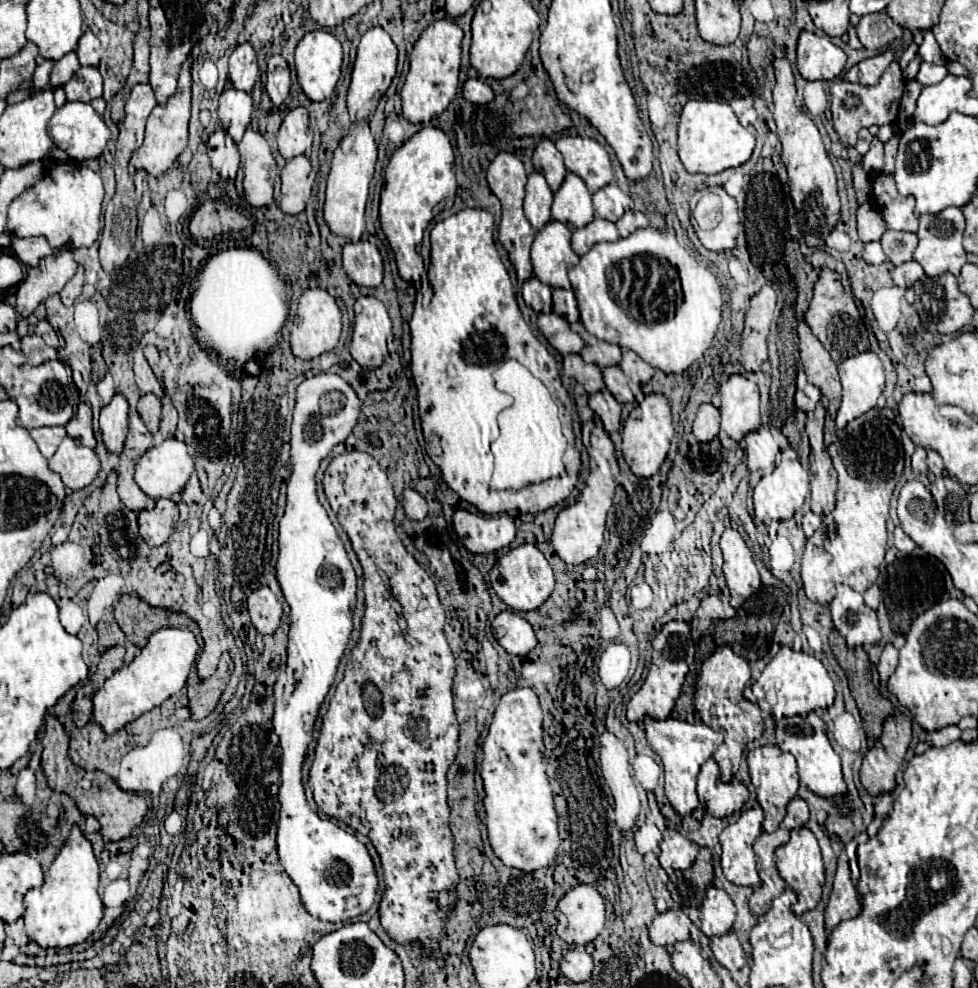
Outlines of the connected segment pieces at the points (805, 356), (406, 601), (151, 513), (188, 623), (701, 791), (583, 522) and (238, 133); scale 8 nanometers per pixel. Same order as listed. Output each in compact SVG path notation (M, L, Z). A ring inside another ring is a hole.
M798 322L798 336L800 336L800 358L802 358L802 366L804 366L804 372L808 376L808 380L818 386L822 390L822 394L830 400L830 406L828 406L828 414L826 414L826 422L828 422L828 428L830 428L830 422L834 422L836 418L836 412L838 412L838 406L840 406L840 378L838 378L838 370L836 370L836 362L830 358L828 350L818 342L818 338L812 334L812 330L806 326L806 322Z
M344 452L328 464L322 486L362 564L366 610L360 640L350 652L344 678L322 718L308 786L318 810L368 836L378 850L386 882L380 902L380 922L388 936L400 944L420 940L438 950L442 924L456 904L454 888L458 880L452 854L452 832L448 826L450 810L446 804L446 770L458 752L458 720L452 706L452 678L456 664L444 636L446 616L434 582L406 552L394 530L392 520L398 500L380 464L368 452ZM392 602L400 604L402 616L406 618L406 632L416 640L414 644L406 644Z
M160 498L152 510L142 510L138 514L140 536L148 546L164 544L174 532L176 522L178 522L178 506L176 502L166 498Z
M122 594L116 604L114 616L116 616L118 626L124 630L126 638L140 648L146 646L152 632L164 626L188 628L190 632L194 632L200 638L198 624L190 620L186 614L150 606L148 602L142 602L142 598L138 598L136 594Z
M710 758L698 776L698 798L704 802L706 810L714 818L726 818L734 812L740 812L744 802L748 800L748 790L744 784L726 784L720 780L718 764Z
M592 420L592 428L588 430L588 424L584 426L584 446L590 454L590 476L586 480L586 488L578 496L576 504L572 508L566 508L558 514L556 526L552 532L552 546L556 554L566 564L586 564L592 558L596 558L602 542L604 542L604 530L606 530L606 512L612 506L612 496L616 490L616 476L620 469L614 454L614 444L608 434L602 428L602 422Z
M226 82L226 90L220 96L220 106L218 106L218 118L226 132L238 142L250 124L252 118L252 96L246 94L244 90L234 90L230 82Z

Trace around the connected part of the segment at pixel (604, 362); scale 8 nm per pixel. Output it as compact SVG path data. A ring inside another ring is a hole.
M580 322L574 324L574 330L576 330L576 332L582 336L582 340L584 340L584 350L582 350L580 354L582 354L582 358L584 358L586 362L594 362L594 364L600 366L600 368L614 366L614 364L620 362L622 354L620 354L620 348L618 348L616 344L602 342L602 340L598 340L596 336L588 334L588 332L580 326Z

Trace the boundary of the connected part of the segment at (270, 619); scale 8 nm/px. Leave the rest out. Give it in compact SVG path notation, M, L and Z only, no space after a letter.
M260 586L248 596L248 612L260 634L272 634L280 626L282 604L268 586Z

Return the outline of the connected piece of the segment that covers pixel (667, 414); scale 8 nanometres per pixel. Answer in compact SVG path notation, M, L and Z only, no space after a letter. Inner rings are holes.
M648 394L640 406L636 406L626 422L624 422L624 430L622 430L622 454L624 460L628 462L630 470L636 476L652 476L658 472L658 468L662 466L668 448L670 448L670 440L674 436L674 426L672 426L672 412L670 412L670 402L664 394Z

